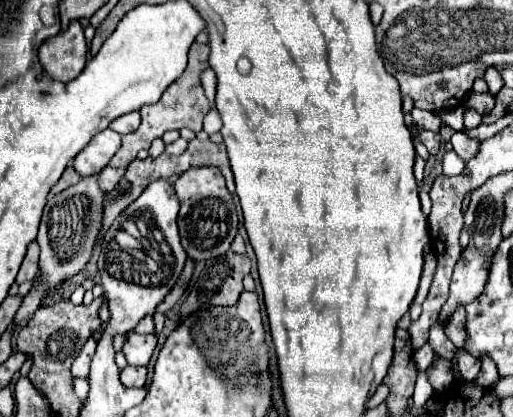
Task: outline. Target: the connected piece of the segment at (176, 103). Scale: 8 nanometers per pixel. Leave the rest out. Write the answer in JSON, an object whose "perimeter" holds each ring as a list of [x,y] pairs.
{"perimeter":[[[197,43],[191,45],[187,69],[183,71],[183,75],[181,75],[177,81],[173,81],[173,83],[165,89],[165,93],[161,95],[161,99],[159,99],[157,103],[141,107],[141,111],[139,111],[139,113],[141,113],[141,125],[139,125],[139,129],[137,129],[135,133],[123,135],[123,145],[121,145],[121,149],[113,155],[113,159],[111,159],[111,163],[109,163],[111,167],[127,167],[127,165],[137,157],[137,153],[139,153],[141,149],[149,149],[151,141],[157,139],[157,137],[163,137],[165,131],[171,131],[171,129],[179,131],[179,129],[187,127],[187,129],[191,129],[191,131],[197,133],[197,131],[203,129],[203,117],[207,115],[207,111],[211,109],[211,105],[209,105],[207,97],[203,95],[203,87],[201,87],[199,75],[201,75],[203,69],[209,67],[207,57],[209,57],[209,47],[207,47],[207,45],[197,45]]]}

